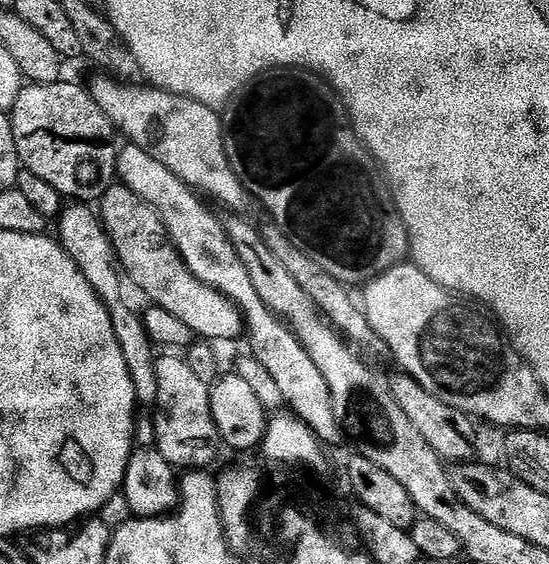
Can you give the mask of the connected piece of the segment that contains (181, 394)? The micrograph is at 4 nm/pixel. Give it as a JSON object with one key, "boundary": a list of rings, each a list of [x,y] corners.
{"boundary":[[[160,355],[155,361],[156,364],[156,380],[157,408],[163,411],[163,421],[158,421],[158,445],[157,451],[159,455],[164,456],[171,465],[179,470],[203,470],[211,464],[219,456],[219,448],[221,449],[220,430],[218,422],[214,416],[214,410],[211,408],[211,390],[208,384],[201,382],[201,378],[197,378],[197,374],[193,374],[193,370],[189,370],[186,359],[182,355],[179,356],[163,356]]]}

